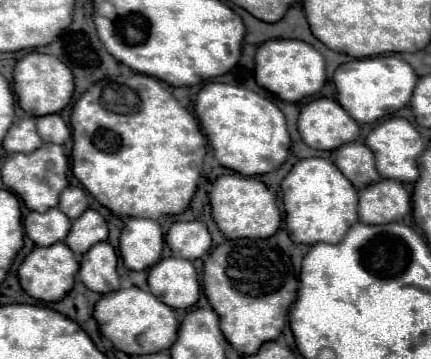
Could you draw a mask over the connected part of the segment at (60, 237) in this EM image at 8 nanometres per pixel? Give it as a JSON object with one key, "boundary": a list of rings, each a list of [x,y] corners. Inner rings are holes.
{"boundary":[[[57,207],[49,209],[45,213],[37,213],[31,211],[25,221],[25,233],[31,241],[35,241],[35,245],[39,247],[47,247],[53,245],[57,241],[65,241],[69,229],[71,229],[71,221],[65,213],[61,213]]]}

